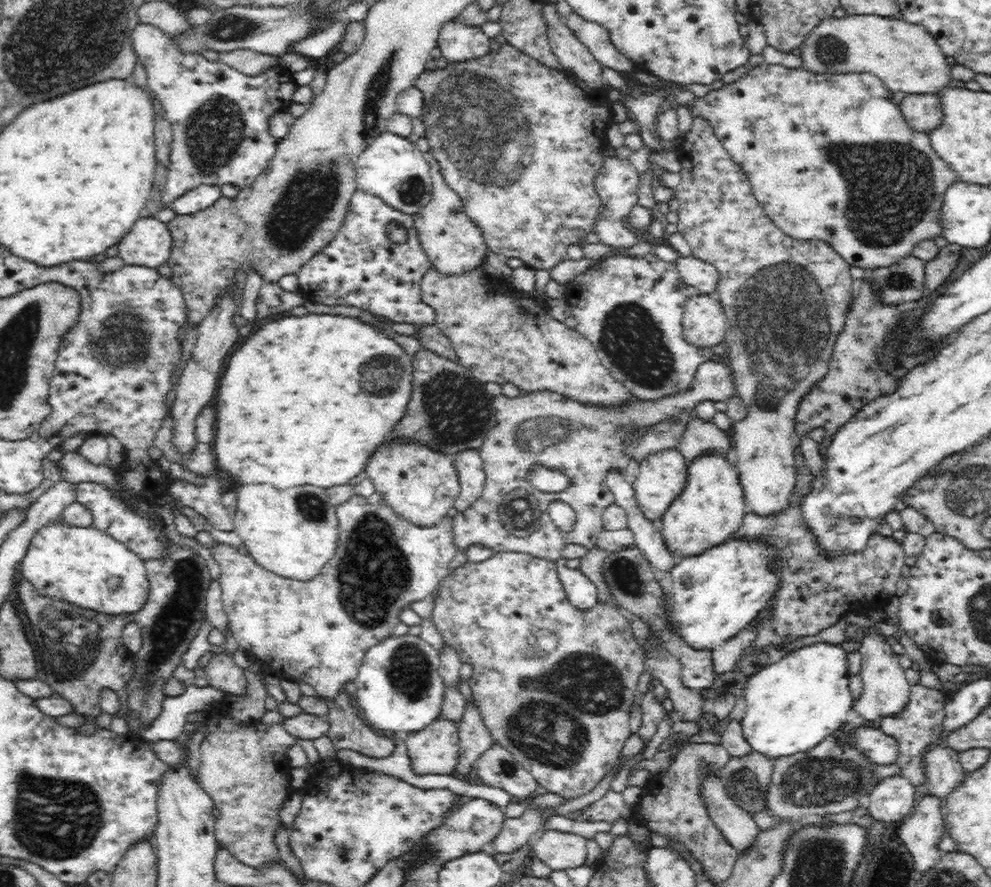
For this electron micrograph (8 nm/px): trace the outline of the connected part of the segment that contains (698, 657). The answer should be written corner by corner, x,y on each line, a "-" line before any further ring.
682,640
681,646
681,681
690,690
708,688
714,680
711,654
712,652
693,650

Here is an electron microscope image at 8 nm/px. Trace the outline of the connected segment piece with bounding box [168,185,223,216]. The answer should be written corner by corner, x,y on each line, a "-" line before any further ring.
203,185
185,192
168,206
174,214
186,216
208,208
222,196
220,187

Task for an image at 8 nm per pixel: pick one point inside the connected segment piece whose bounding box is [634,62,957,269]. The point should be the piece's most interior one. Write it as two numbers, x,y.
831,156

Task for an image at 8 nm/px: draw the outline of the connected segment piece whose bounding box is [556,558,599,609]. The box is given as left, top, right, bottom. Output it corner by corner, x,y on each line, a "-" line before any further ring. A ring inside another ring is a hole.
560,558
556,562
556,569
561,588
572,606
589,609
599,601
598,587
592,583
592,579
580,570
568,568
566,559

